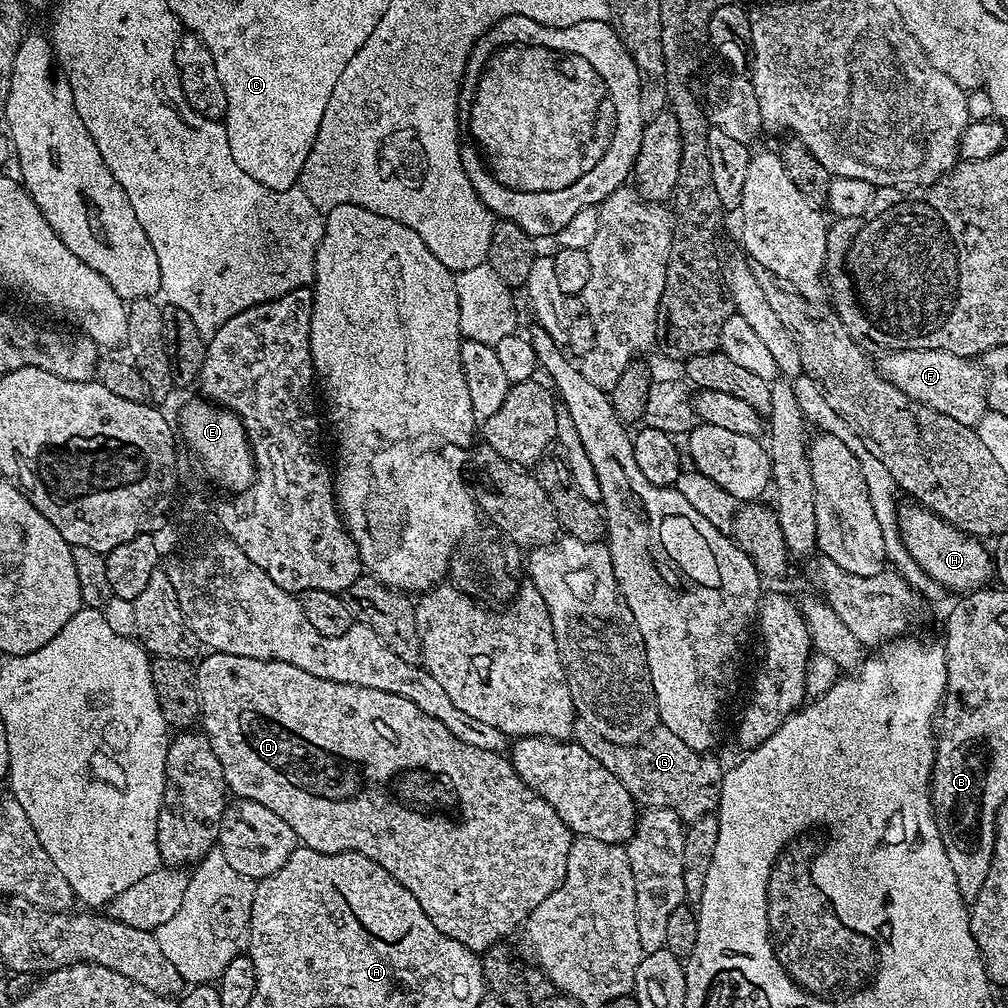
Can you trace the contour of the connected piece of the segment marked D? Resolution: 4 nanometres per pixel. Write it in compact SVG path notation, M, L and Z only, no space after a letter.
M209 651L207 655L208 657L204 661L201 659L195 665L196 685L200 695L199 723L218 758L218 763L222 765L222 774L224 781L228 784L229 793L240 800L258 802L258 806L266 806L270 810L274 810L274 814L278 814L278 818L282 818L282 822L286 822L286 826L290 826L290 830L294 830L297 841L303 847L318 850L322 854L357 852L374 862L378 862L378 866L382 866L382 870L386 870L386 874L390 874L398 882L402 882L402 886L406 886L406 890L410 890L410 894L414 894L414 898L418 898L418 906L422 906L422 910L426 910L430 922L434 922L434 926L438 926L438 930L442 930L442 934L454 938L454 942L462 942L462 946L466 946L471 952L477 954L483 954L488 948L501 943L506 938L503 936L510 935L515 928L517 931L532 911L538 906L542 906L542 902L546 902L546 898L550 898L550 894L554 894L554 890L558 890L558 886L562 886L562 882L566 878L567 859L570 858L574 833L568 829L566 822L562 822L562 818L558 818L554 806L550 806L550 802L546 802L546 798L542 798L537 792L530 790L530 786L526 786L526 782L522 782L522 778L514 770L511 759L507 755L490 750L478 750L478 746L466 746L466 742L454 738L454 734L450 734L450 730L446 730L446 726L442 726L442 722L438 722L438 718L430 718L430 714L426 714L426 710L418 710L418 706L414 706L414 702L410 702L410 698L402 698L402 694L386 694L386 690L370 690L370 686L354 686L342 682L330 682L326 678L314 678L314 674L306 674L306 670L298 670L298 666L290 666L290 662L242 658L238 654L226 654L225 652Z

